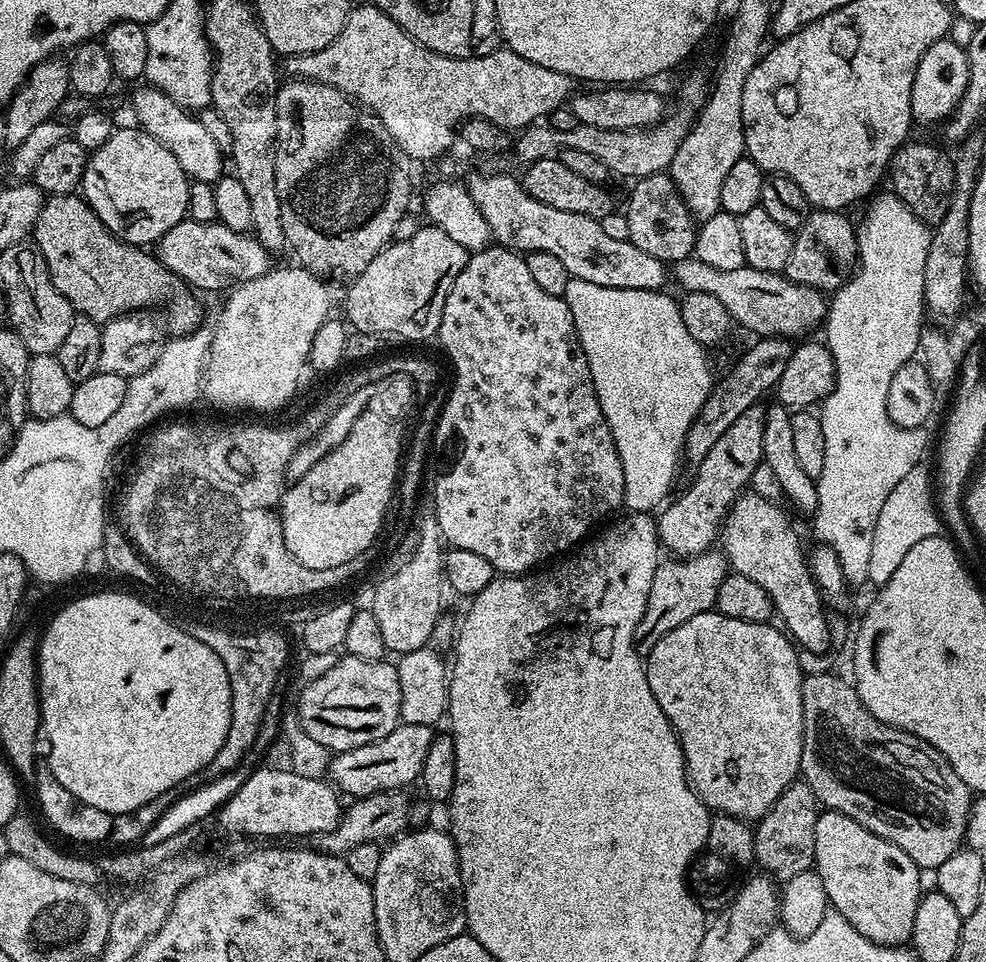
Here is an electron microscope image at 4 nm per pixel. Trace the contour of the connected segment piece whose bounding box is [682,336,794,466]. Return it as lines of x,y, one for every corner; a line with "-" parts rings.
765,336
755,341
740,356
740,361
713,383
706,402
702,402
702,410
694,418
690,430
684,439
683,459
695,466
710,454
710,446
730,430
730,425
742,415
750,406
760,404
763,401
764,391
775,389
776,384
782,378
782,370
786,370
786,362
790,362
794,344
791,339
782,336

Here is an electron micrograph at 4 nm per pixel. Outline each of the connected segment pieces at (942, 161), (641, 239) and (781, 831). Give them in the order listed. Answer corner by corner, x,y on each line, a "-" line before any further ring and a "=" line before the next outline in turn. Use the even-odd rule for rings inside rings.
912,143
901,144
892,155
890,188
898,198
902,198
902,202
906,202
906,206
910,206
910,210
914,210
914,214
923,224
935,226
942,222
942,217
952,201
956,165
953,157
949,153
947,156
942,149
935,148
932,144
=
656,172
652,176
641,176
635,181
628,196
628,208
624,212
626,226
630,226
628,241
646,254
665,262
675,262
693,255
696,251
696,230
698,221
692,216
686,202
670,175
=
794,782
789,788
782,790
778,802
774,802
774,806
770,806
770,810
755,825
755,863
761,864
765,873
774,874
780,882
794,878
794,874
809,871
816,863
814,826
817,815
818,801
808,784

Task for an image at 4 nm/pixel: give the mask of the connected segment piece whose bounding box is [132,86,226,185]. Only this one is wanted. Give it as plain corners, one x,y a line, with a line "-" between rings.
143,86
132,96
132,112
136,115
135,123
150,134
174,158
178,158
178,166
188,175
189,181
197,180
207,184
215,184
226,172
226,156
218,150
214,138
206,131
206,126
195,115
189,114
185,108
178,106
164,92
151,86

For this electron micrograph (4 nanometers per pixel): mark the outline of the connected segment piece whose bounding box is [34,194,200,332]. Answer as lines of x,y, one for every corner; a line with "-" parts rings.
79,194
48,196
45,199
34,229
34,247
46,262
50,282
54,282
58,294
70,302
73,313
89,316
97,322
111,322
119,316
129,315
130,310
152,310
155,304
164,304
163,315
171,331
173,328
176,332
192,332
200,324
200,304
192,297
193,289
179,276
166,270
166,266
162,266
151,251
122,242
110,234
110,230
102,226
98,214
94,214
94,210

